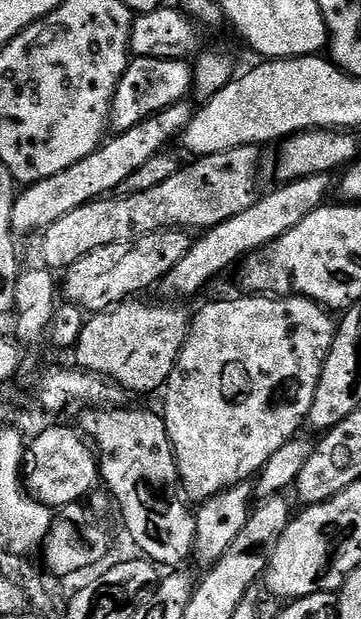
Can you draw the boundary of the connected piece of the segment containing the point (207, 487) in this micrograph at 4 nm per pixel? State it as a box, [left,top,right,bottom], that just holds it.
[163,295,337,502]

